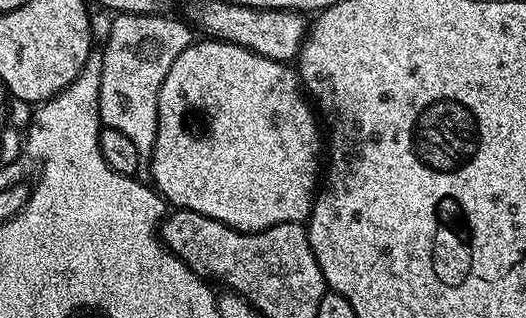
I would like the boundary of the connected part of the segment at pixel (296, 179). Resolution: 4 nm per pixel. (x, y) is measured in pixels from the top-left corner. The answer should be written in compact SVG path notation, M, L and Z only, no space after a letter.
M203 38L203 41L191 43L187 49L182 50L173 66L169 68L164 84L160 88L156 144L149 159L152 180L150 183L172 209L196 212L205 218L236 228L239 232L260 232L278 224L297 224L306 221L311 215L311 205L315 203L317 177L321 172L319 136L321 140L321 128L317 123L316 113L301 87L298 71L290 63L258 56L247 48L227 44L223 40Z

